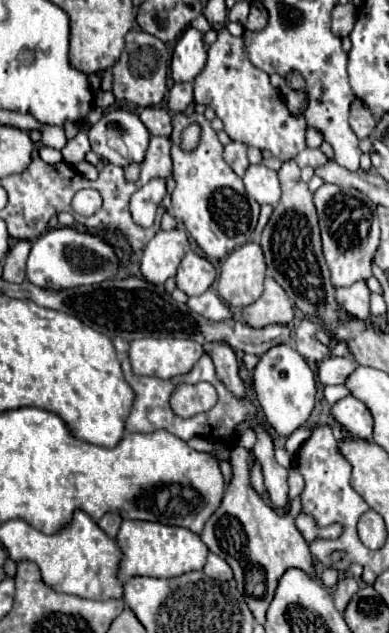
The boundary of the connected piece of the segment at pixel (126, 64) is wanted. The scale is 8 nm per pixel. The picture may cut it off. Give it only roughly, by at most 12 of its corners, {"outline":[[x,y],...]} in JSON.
{"outline":[[129,31],[111,93],[139,107],[167,91],[167,47]]}

